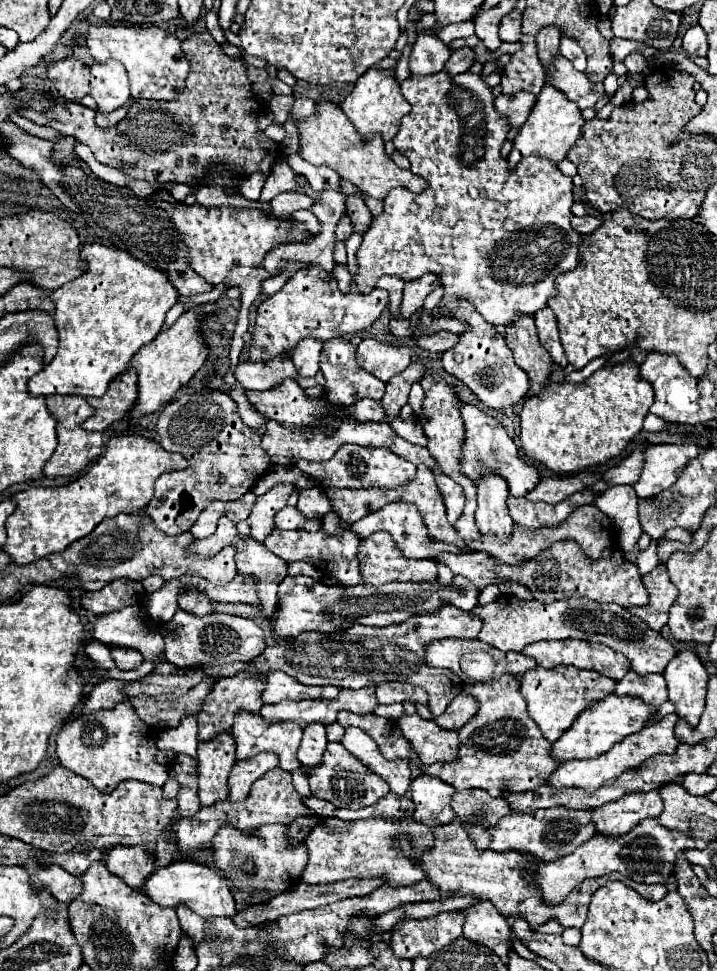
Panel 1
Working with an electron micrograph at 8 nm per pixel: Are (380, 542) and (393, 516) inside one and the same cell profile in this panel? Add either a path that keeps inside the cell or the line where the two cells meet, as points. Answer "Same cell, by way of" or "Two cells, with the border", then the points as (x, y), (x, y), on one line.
Two cells, with the border (361, 539), (370, 537), (379, 531), (386, 531), (391, 534), (394, 542), (396, 542), (396, 546), (398, 546), (406, 558), (435, 560)

